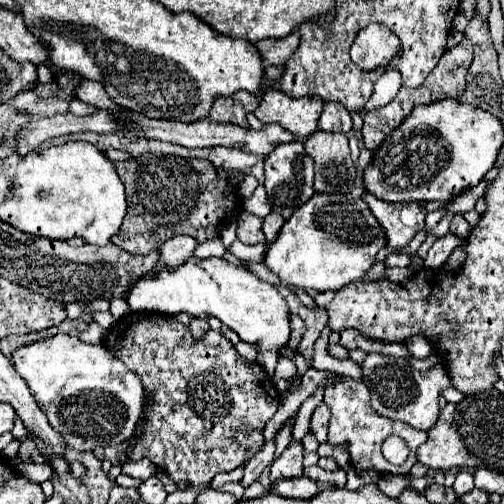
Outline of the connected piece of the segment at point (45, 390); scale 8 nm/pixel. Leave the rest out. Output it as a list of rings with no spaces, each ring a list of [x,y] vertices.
[[[57,334],[17,348],[11,362],[29,384],[51,428],[61,434],[67,446],[79,452],[93,452],[97,446],[121,444],[133,436],[145,408],[145,386],[105,346],[87,344],[69,334]]]

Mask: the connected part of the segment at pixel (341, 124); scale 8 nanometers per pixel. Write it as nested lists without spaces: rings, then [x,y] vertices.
[[[325,102],[323,114],[319,118],[319,130],[347,134],[351,128],[353,128],[353,122],[351,122],[351,116],[349,116],[347,108],[341,108],[341,104]]]

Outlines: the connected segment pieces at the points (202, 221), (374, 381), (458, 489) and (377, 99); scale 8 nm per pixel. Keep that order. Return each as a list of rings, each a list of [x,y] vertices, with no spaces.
[[[143,154],[125,162],[115,162],[113,166],[125,184],[127,214],[111,242],[129,254],[149,254],[177,234],[193,236],[197,244],[219,238],[219,226],[229,220],[229,200],[231,210],[235,208],[237,214],[243,210],[241,194],[235,192],[235,186],[229,184],[229,180],[217,176],[217,170],[209,160]]]
[[[367,354],[361,362],[363,382],[371,392],[371,408],[391,420],[401,420],[415,430],[429,430],[439,416],[439,392],[449,388],[451,380],[447,378],[441,366],[435,366],[429,372],[415,370],[405,358],[389,360],[385,354]]]
[[[461,470],[461,472],[457,474],[457,480],[455,480],[455,484],[453,484],[453,490],[455,490],[457,496],[463,496],[463,494],[471,492],[471,490],[473,490],[473,474],[467,472],[467,470]]]
[[[396,69],[387,70],[374,84],[373,94],[363,112],[375,110],[391,102],[402,86],[401,75]]]

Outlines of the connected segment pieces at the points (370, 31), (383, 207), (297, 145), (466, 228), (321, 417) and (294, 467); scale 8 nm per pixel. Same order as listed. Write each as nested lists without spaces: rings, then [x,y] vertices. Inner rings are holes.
[[[369,24],[363,28],[353,46],[351,46],[351,60],[361,70],[375,70],[389,66],[393,58],[401,54],[399,38],[383,24]]]
[[[363,194],[363,200],[375,214],[375,218],[381,222],[387,234],[387,246],[391,248],[403,248],[409,244],[409,240],[423,230],[427,210],[419,202],[411,204],[385,204],[383,200],[377,200],[375,196]]]
[[[299,140],[279,144],[267,158],[265,158],[265,190],[269,196],[269,202],[273,204],[273,212],[281,214],[283,218],[289,218],[301,204],[305,204],[313,194],[313,160],[305,152],[303,144]]]
[[[455,214],[453,216],[453,222],[451,222],[451,232],[457,236],[457,238],[467,238],[469,232],[471,232],[471,226],[465,222],[465,218],[461,214]]]
[[[321,404],[311,416],[309,432],[313,432],[319,442],[325,442],[327,440],[327,426],[329,426],[329,408],[325,408],[325,404]]]
[[[291,442],[291,446],[271,464],[271,486],[281,478],[297,478],[303,474],[303,448],[301,442]]]

